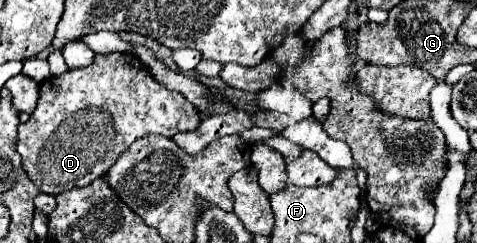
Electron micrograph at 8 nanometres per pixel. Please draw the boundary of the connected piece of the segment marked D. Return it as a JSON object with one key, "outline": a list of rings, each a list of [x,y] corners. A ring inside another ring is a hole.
{"outline":[[[108,53],[96,55],[94,63],[84,69],[66,71],[60,77],[50,77],[40,85],[40,99],[30,115],[30,121],[18,127],[16,151],[22,155],[22,167],[32,183],[46,195],[90,185],[94,179],[104,177],[116,159],[140,137],[160,133],[174,137],[180,131],[194,131],[200,123],[198,109],[188,103],[178,91],[168,91],[144,67],[134,53]]]}

